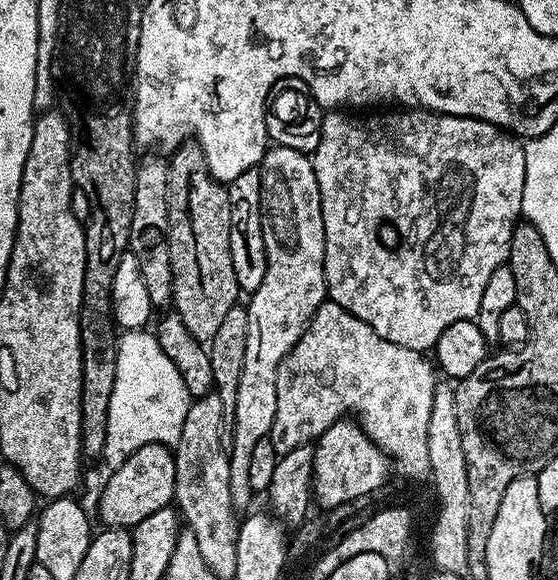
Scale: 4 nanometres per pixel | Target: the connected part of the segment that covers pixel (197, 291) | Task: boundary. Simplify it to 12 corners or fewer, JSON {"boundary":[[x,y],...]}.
{"boundary":[[193,139],[168,163],[172,308],[208,342],[240,297],[230,193]]}

